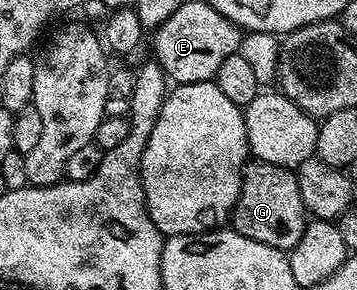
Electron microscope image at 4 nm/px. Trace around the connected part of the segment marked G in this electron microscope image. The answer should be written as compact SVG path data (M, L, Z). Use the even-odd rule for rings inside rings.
M259 161L249 162L245 166L236 210L230 216L231 226L237 233L250 237L250 241L262 241L262 245L270 245L287 253L292 250L294 245L298 245L298 237L302 237L304 227L309 221L309 216L302 205L302 193L298 193L295 170Z

